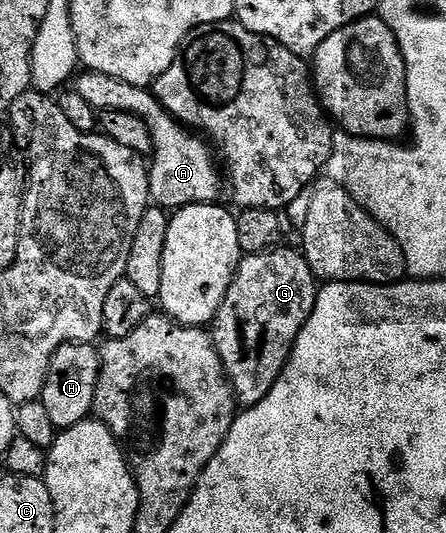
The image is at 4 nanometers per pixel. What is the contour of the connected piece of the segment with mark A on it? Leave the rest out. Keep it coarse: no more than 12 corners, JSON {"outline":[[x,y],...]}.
{"outline":[[78,72],[98,114],[130,113],[151,131],[149,196],[176,211],[220,198],[210,142],[152,91]]}

